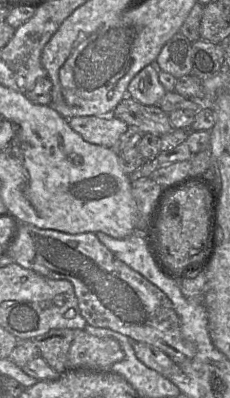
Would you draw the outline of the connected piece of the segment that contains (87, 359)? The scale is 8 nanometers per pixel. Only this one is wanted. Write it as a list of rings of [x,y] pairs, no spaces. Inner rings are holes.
[[[75,330],[68,352],[68,369],[108,372],[113,364],[123,358],[124,352],[117,340],[99,338],[84,330]]]

